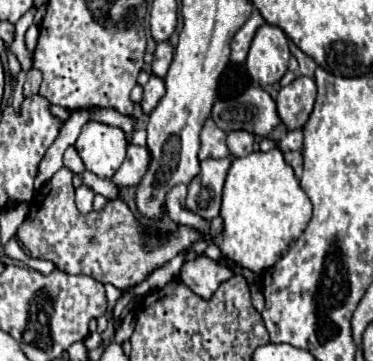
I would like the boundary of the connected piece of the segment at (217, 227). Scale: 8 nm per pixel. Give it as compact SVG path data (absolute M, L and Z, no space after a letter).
M61 167L51 177L51 181L47 181L35 193L35 197L29 203L29 213L27 213L25 221L21 223L21 227L17 229L17 237L31 251L31 257L53 261L55 269L59 269L63 273L87 275L87 277L93 277L95 281L99 281L103 285L111 283L117 289L133 289L135 285L145 281L157 267L161 267L163 263L173 259L173 255L189 251L189 247L199 243L199 241L213 241L223 231L223 219L215 217L215 219L207 221L207 225L209 225L207 231L201 231L201 229L195 229L195 227L187 227L187 225L185 227L179 225L175 231L169 231L169 233L149 233L135 219L131 209L123 201L119 201L119 199L107 201L107 205L101 211L91 211L91 213L83 215L75 207L75 189L73 189L71 177L73 177L73 173L67 167Z

